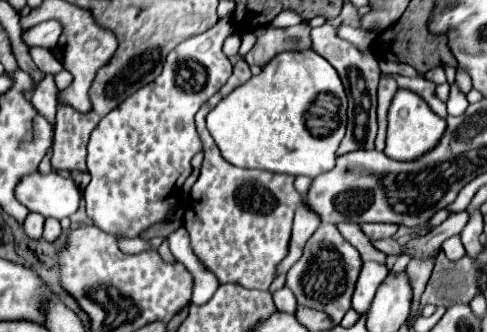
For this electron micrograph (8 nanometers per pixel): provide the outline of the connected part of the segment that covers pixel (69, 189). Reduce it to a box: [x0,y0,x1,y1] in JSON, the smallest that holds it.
[16,171,80,219]

